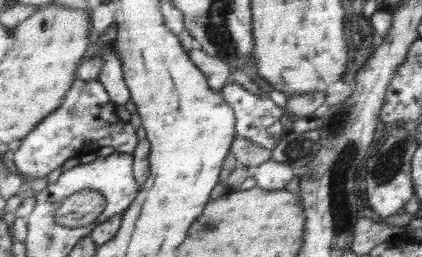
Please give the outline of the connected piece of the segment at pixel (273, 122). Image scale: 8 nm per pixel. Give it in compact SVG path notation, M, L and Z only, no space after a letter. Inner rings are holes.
M237 82L228 83L222 90L223 95L233 106L236 119L236 136L247 138L264 148L272 150L279 140L293 130L293 121L282 107L278 107L269 96L252 94Z

